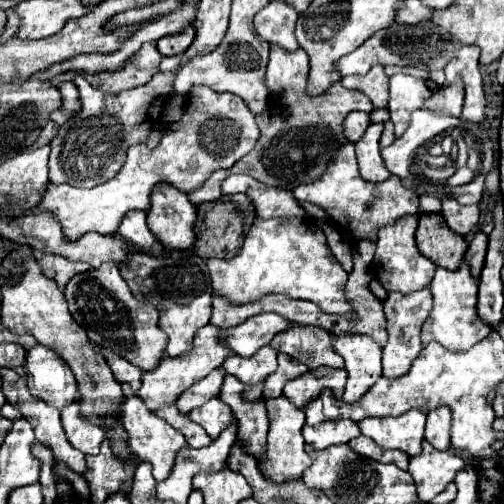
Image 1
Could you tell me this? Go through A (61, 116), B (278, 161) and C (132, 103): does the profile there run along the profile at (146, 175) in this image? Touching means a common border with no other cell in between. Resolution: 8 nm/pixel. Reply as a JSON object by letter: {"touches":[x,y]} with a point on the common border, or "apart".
{"A":"apart","B":{"touches":[239,158]},"C":{"touches":[104,181]}}

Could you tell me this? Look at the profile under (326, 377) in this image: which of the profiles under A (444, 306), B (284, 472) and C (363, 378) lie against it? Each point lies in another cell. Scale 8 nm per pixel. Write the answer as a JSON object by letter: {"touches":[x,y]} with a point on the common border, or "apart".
{"A":"apart","B":{"touches":[291,402]},"C":{"touches":[345,382]}}

